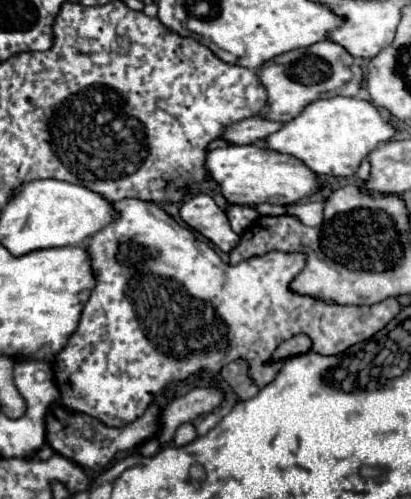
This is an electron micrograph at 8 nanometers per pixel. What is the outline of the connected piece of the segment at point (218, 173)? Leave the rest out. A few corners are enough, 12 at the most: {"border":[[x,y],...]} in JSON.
{"border":[[257,145],[205,157],[225,201],[291,205],[319,189],[299,159]]}

